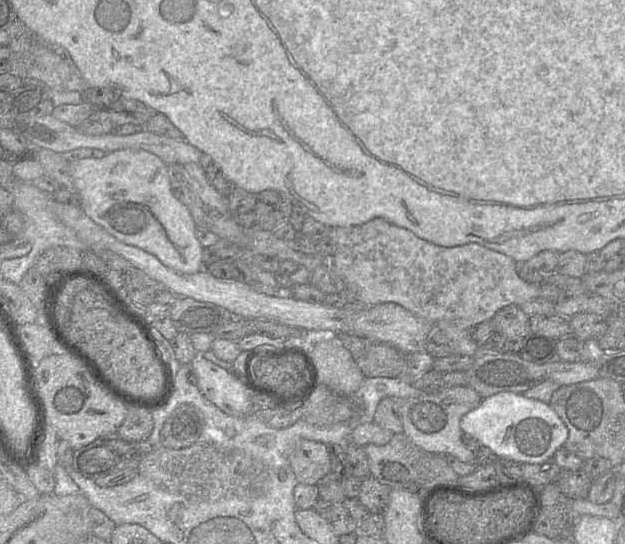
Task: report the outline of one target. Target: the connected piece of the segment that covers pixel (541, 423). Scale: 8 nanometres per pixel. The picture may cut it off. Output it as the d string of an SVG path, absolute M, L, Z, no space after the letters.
M512 392L483 398L476 409L461 418L460 427L465 436L490 448L498 458L518 464L541 463L552 458L568 438L566 424L549 404Z

